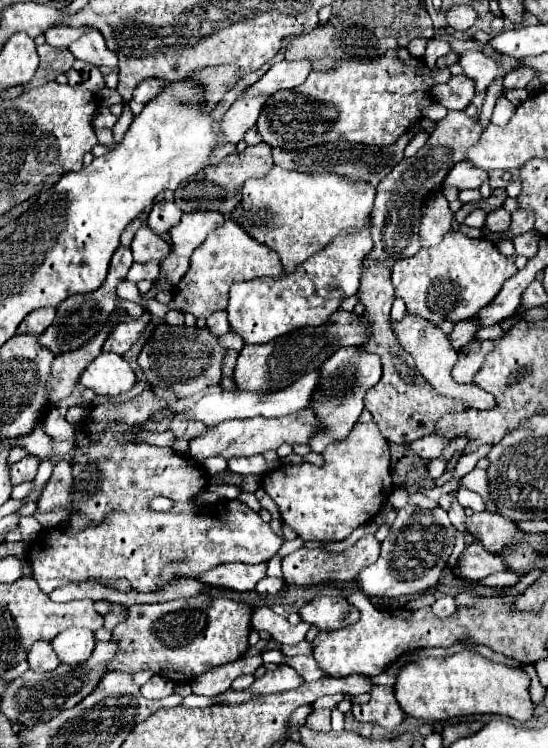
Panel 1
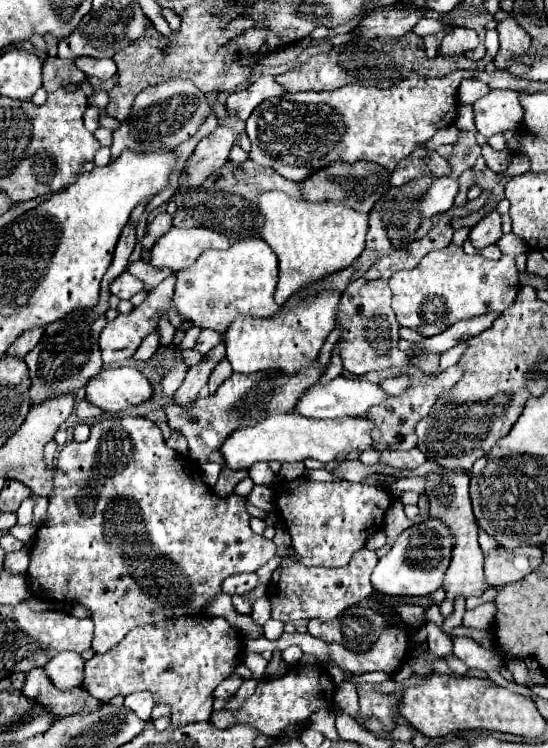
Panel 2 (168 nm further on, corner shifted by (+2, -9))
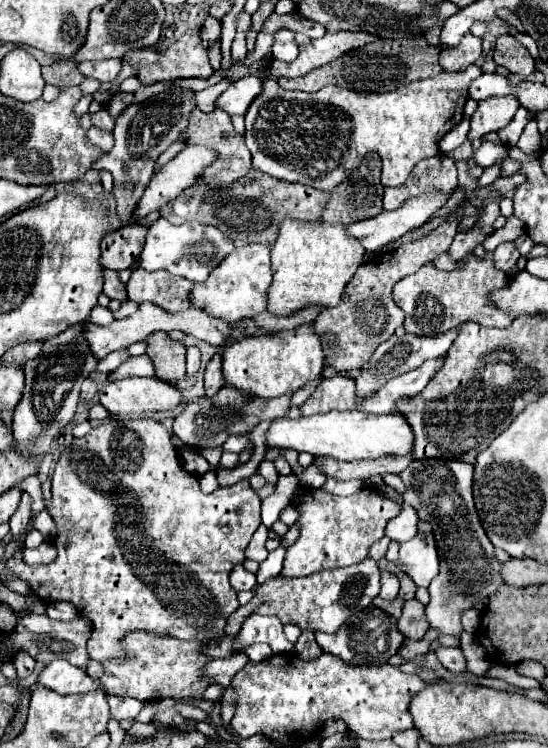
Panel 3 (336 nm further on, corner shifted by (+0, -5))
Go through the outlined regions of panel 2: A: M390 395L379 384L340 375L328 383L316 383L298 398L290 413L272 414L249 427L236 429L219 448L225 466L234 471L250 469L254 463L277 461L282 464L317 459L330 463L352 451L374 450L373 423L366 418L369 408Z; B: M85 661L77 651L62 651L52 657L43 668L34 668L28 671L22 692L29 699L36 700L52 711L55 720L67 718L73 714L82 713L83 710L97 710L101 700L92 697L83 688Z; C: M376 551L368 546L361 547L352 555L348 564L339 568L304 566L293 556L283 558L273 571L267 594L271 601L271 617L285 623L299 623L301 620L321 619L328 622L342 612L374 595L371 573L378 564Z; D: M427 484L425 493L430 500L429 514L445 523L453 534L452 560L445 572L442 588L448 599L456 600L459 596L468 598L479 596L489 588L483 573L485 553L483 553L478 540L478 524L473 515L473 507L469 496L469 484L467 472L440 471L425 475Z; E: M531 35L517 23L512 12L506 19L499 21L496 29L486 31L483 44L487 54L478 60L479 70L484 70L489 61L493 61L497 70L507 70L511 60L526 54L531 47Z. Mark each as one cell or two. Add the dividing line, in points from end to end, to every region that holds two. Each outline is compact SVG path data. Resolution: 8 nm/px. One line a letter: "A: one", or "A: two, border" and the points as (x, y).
A: two, border (290, 412), (314, 418), (349, 415), (365, 416)
B: two, border (43, 667), (45, 674), (60, 689), (71, 688), (76, 685), (82, 686)
C: one
D: one
E: two, border (496, 28), (498, 47), (493, 60)

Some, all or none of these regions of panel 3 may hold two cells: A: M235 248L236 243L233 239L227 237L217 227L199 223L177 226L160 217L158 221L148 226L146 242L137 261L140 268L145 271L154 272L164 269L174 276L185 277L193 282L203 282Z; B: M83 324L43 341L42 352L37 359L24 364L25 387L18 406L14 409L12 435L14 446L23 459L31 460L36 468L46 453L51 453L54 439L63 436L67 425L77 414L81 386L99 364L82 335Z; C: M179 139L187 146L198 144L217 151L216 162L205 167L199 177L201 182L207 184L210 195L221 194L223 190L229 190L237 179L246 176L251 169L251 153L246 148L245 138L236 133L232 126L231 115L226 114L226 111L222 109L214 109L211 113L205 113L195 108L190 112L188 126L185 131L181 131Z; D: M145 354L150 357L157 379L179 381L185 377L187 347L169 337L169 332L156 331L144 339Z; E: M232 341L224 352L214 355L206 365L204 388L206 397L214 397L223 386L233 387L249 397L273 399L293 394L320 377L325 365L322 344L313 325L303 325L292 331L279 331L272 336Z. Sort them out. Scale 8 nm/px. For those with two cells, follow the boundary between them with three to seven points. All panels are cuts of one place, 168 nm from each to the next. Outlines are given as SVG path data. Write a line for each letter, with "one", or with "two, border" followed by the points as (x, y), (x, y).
A: one
B: one
C: one
D: one
E: two, border (221, 354), (221, 370), (223, 385)

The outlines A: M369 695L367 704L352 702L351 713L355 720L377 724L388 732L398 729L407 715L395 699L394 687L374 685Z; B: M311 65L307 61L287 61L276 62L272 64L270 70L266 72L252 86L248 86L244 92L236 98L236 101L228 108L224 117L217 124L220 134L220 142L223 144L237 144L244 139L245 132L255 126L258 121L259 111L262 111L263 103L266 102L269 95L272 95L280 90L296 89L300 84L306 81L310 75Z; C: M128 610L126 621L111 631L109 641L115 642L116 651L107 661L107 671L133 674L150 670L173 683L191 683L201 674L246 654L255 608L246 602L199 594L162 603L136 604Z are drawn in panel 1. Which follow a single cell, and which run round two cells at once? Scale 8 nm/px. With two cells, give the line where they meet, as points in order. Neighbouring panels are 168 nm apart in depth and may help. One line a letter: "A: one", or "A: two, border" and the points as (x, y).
A: one
B: two, border (243, 94), (250, 96), (268, 95)
C: one

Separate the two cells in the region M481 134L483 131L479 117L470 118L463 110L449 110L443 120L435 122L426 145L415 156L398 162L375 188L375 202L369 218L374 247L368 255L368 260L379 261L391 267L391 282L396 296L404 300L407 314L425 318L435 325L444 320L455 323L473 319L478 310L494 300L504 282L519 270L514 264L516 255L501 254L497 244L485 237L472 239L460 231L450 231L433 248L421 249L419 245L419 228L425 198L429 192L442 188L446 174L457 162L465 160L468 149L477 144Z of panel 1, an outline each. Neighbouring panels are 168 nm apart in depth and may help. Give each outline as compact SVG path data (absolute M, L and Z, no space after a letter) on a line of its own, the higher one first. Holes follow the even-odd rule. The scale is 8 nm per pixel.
M449 110L443 120L435 122L426 145L415 156L398 162L379 182L369 218L374 247L368 260L393 267L398 259L413 255L421 249L419 228L425 198L429 192L442 188L446 174L457 162L465 160L468 149L477 144L481 134L483 131L479 117L470 118L463 110Z
M450 231L433 248L420 249L413 255L398 259L391 267L391 282L395 288L396 296L404 300L406 310L408 310L407 314L425 318L435 325L444 320L453 323L461 322L473 319L478 310L494 300L504 282L519 270L514 264L515 260L516 255L505 256L501 254L497 244L485 237L472 239L460 231Z

